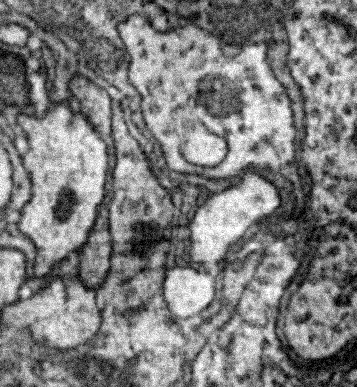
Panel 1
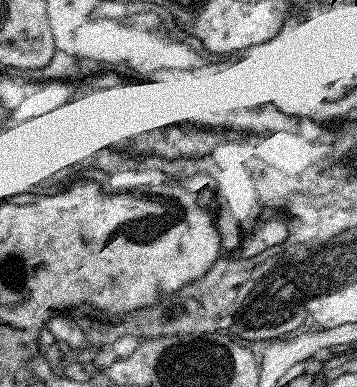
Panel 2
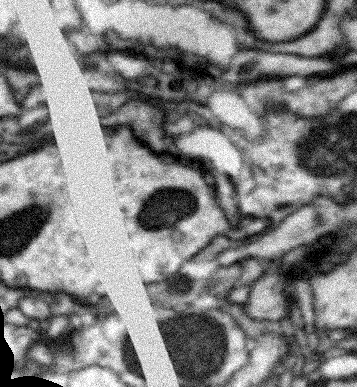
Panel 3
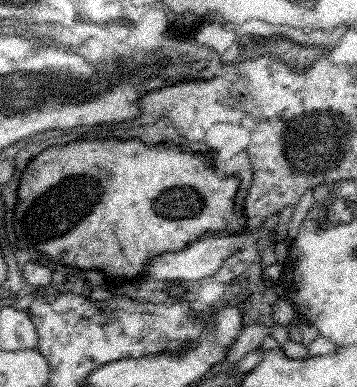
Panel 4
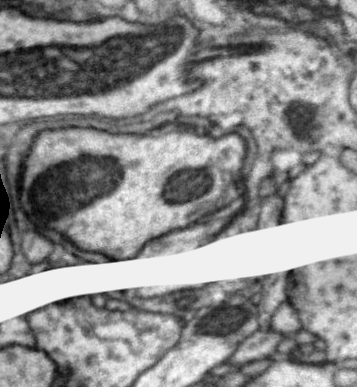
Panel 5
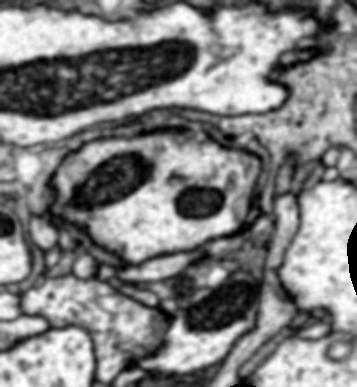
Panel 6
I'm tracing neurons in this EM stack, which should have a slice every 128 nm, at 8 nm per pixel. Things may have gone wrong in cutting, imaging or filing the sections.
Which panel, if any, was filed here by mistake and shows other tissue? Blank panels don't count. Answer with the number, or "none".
1

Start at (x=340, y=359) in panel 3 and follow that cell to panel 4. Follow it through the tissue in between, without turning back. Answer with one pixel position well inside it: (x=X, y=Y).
(x=319, y=347)

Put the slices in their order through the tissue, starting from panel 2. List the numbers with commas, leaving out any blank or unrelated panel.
2, 3, 4, 5, 6

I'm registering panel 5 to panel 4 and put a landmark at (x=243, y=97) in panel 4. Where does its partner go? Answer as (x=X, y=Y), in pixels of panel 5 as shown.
(x=237, y=77)

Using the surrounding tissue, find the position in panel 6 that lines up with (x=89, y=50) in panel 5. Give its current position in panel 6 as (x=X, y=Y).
(x=93, y=63)

